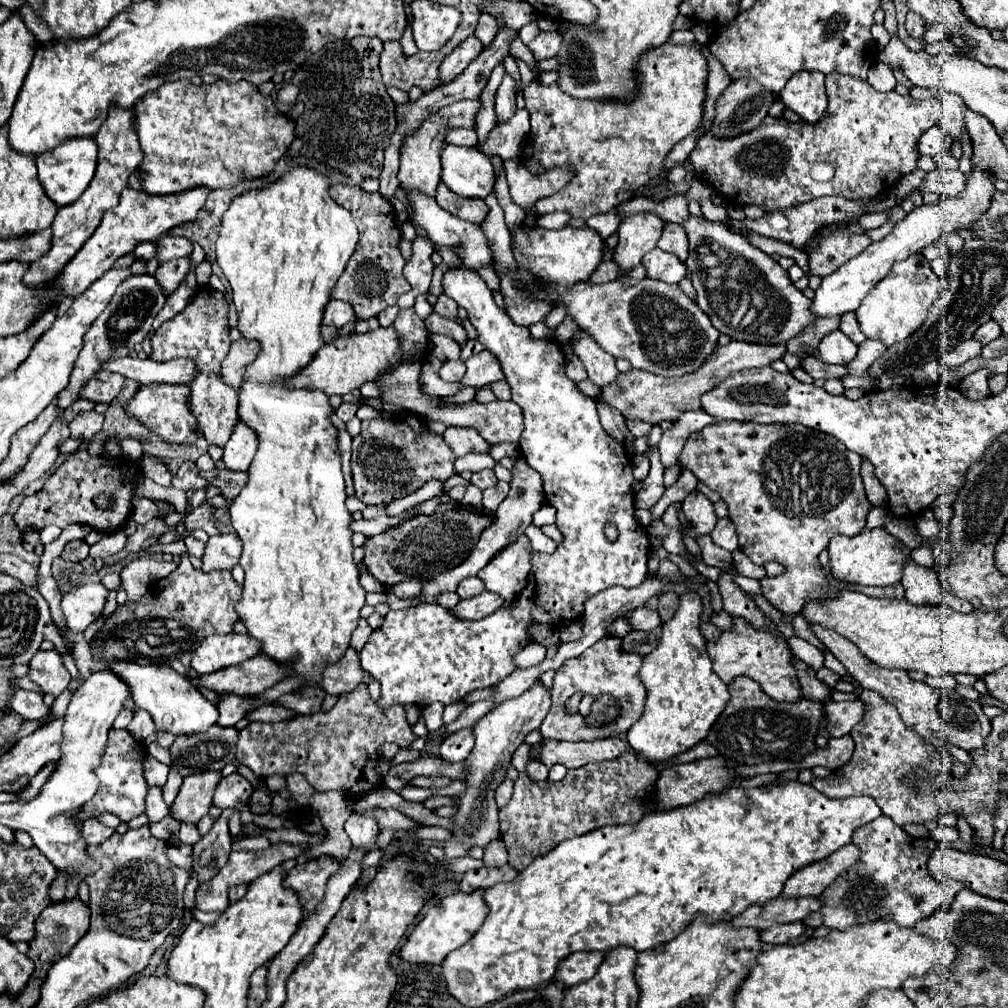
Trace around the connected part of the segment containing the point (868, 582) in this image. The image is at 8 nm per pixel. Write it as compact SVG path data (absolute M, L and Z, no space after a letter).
M873 528L863 530L861 534L849 538L849 536L835 536L829 542L829 566L835 580L843 582L857 582L865 586L891 586L901 580L903 564L909 556L909 548L895 536L891 536L885 528Z

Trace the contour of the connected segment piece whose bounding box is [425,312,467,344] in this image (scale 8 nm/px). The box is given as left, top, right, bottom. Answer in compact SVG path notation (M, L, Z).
M435 312L429 318L425 318L425 328L427 328L429 334L445 334L445 336L451 336L459 344L463 344L467 340L467 332L463 330L461 324L457 324L453 320L447 320L447 318L441 318Z

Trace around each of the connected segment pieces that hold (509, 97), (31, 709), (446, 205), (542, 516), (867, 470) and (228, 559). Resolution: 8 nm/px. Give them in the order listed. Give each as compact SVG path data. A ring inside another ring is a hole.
M505 74L499 88L497 88L497 94L495 94L495 112L497 112L497 118L499 120L509 120L513 114L515 114L517 106L515 106L515 80Z
M17 690L15 696L11 698L11 708L19 712L25 720L37 720L37 722L49 722L51 708L43 704L43 694L39 692L27 692L27 690Z
M443 182L437 188L435 200L449 214L453 214L453 216L457 216L461 220L469 220L473 224L481 224L485 220L487 212L489 212L489 208L487 208L487 204L483 200L465 200L461 196L457 196L455 192L451 192Z
M543 504L543 508L539 508L539 512L535 512L535 516L533 516L535 526L553 524L553 522L555 522L555 508L551 504Z
M863 462L863 468L861 468L861 478L865 482L865 492L867 492L867 498L873 506L885 506L887 502L887 494L885 490L881 488L879 480L875 478L873 474L873 466L869 462Z
M215 534L215 538L223 538L223 540L207 540L205 546L205 554L201 558L203 562L203 570L211 572L211 570L231 570L237 564L237 540L233 540L235 536L231 534Z

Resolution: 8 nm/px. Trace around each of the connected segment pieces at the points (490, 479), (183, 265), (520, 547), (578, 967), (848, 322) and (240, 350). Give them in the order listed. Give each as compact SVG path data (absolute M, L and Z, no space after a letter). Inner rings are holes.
M481 470L481 472L475 472L475 474L473 474L471 484L475 484L479 490L485 490L485 488L495 486L495 484L497 484L497 478L495 478L493 470Z
M189 256L187 258L179 258L179 260L171 260L171 262L161 264L157 268L155 280L159 280L165 296L169 296L171 292L177 290L177 286L183 282L187 270L189 270Z
M521 536L517 542L499 552L499 556L495 556L477 576L483 580L487 592L499 594L503 600L513 600L525 588L529 568L531 568L531 542L525 536Z
M575 952L559 964L555 978L565 986L573 986L583 980L589 980L595 976L605 954L607 952Z
M855 312L843 314L839 328L841 328L841 332L847 334L855 344L861 344L861 342L865 340L865 336L863 336L863 332L859 330L859 324L857 324L857 320L855 320Z
M237 340L231 346L227 358L223 360L223 368L219 370L221 380L227 386L231 386L231 388L237 390L239 384L241 384L241 378L245 374L245 366L255 360L257 352L259 352L259 344L253 344L253 342L247 344L247 340Z

